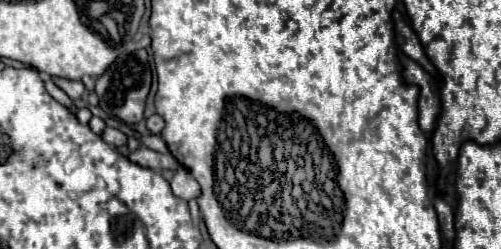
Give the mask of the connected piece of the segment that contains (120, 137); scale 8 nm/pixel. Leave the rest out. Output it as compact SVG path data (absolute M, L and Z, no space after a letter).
M106 127L104 133L102 133L102 139L108 143L108 145L114 145L114 147L122 147L126 145L128 137L120 131L120 129L114 129L114 127Z

